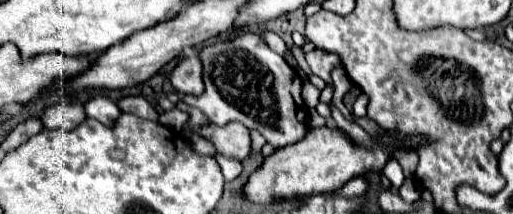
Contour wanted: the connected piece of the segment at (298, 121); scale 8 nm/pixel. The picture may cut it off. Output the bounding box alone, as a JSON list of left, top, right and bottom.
[179,32,307,148]

